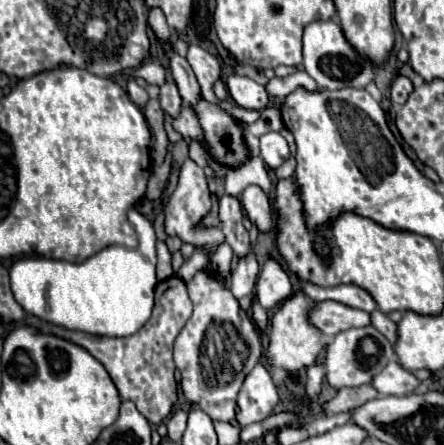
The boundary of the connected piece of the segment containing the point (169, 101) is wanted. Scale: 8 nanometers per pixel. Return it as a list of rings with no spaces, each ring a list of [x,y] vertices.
[[[166,82],[164,86],[160,86],[160,106],[172,118],[180,112],[180,94],[178,94],[174,82]]]

